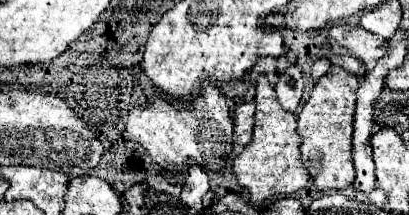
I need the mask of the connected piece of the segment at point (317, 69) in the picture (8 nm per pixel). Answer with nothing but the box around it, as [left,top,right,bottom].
[311,58,331,82]

